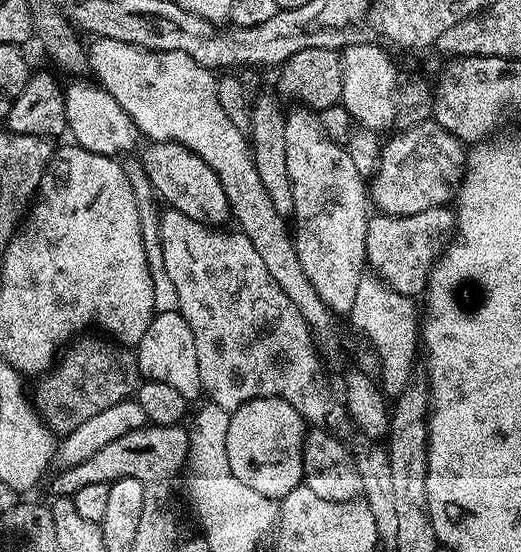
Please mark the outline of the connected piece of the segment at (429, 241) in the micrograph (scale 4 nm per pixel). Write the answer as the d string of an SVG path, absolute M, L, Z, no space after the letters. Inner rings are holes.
M442 206L423 210L419 214L387 216L373 214L367 226L368 267L386 284L404 296L420 297L429 280L429 272L438 256L445 251L455 232L455 212L452 207Z

